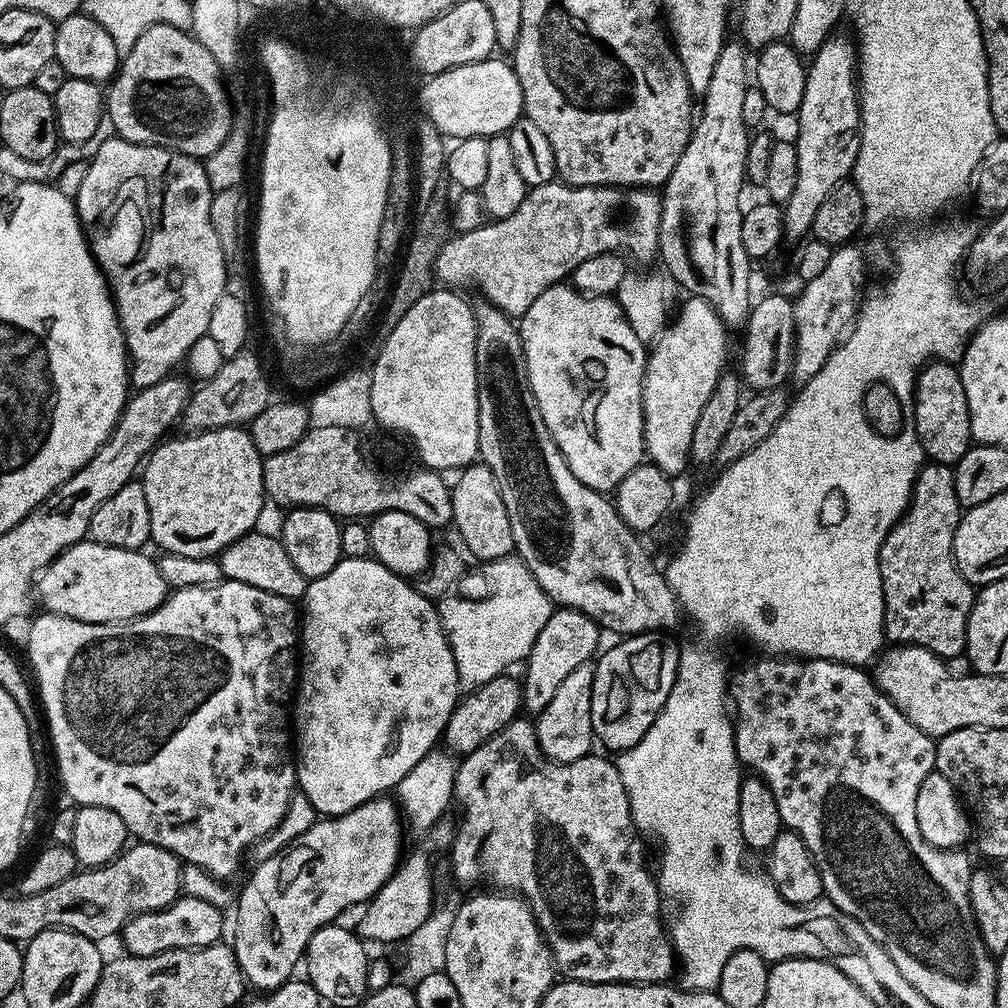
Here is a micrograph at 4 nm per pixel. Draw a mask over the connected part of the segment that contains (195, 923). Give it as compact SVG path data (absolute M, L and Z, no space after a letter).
M181 895L168 908L154 910L146 914L138 914L129 920L122 929L124 944L129 956L153 956L173 948L205 948L211 944L221 943L224 932L225 913L214 905L204 902L200 898Z

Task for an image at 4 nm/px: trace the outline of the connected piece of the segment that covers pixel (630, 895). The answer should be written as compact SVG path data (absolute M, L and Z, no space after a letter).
M517 718L511 720L502 731L494 734L478 750L459 761L456 769L455 803L464 807L464 821L459 821L456 839L452 842L450 857L452 856L452 876L460 884L480 884L491 886L496 890L503 890L515 894L528 903L532 909L536 925L552 951L552 963L556 965L557 973L569 980L581 980L587 984L658 984L673 979L678 968L678 957L672 947L666 924L660 921L660 904L662 897L658 887L657 877L648 869L648 860L644 857L644 844L641 833L636 831L636 824L632 820L630 802L626 794L626 786L622 786L622 778L618 774L615 763L604 756L589 754L578 758L569 764L558 764L549 760L540 751L540 743L536 741L536 726L531 719Z

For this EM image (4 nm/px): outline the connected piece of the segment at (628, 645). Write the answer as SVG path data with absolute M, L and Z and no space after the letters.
M641 632L639 636L621 639L621 644L613 648L605 647L595 661L590 702L592 734L599 743L601 740L613 748L613 753L642 742L674 686L682 648L668 636L671 635L664 632Z

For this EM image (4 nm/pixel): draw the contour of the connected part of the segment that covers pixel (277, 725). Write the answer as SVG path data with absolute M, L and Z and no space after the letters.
M225 579L210 586L175 589L150 614L133 620L119 620L116 624L91 624L53 612L40 614L28 632L28 656L36 671L35 683L46 717L46 731L54 752L56 748L54 764L56 760L60 780L73 800L69 801L76 806L102 806L114 810L139 843L162 846L185 865L200 867L218 881L230 881L240 863L244 858L246 860L249 849L279 827L297 787L294 752L290 747L290 705L298 683L301 627L298 608L293 601L270 594L270 590L258 590L258 586L246 586L246 582Z

